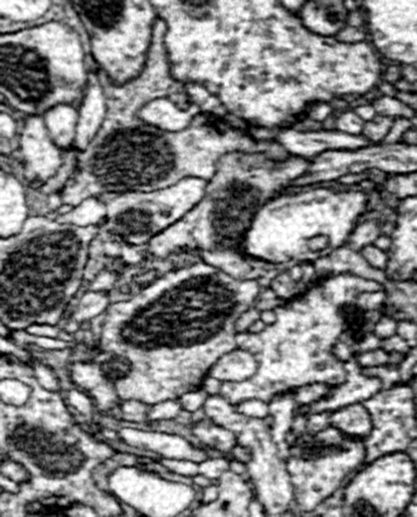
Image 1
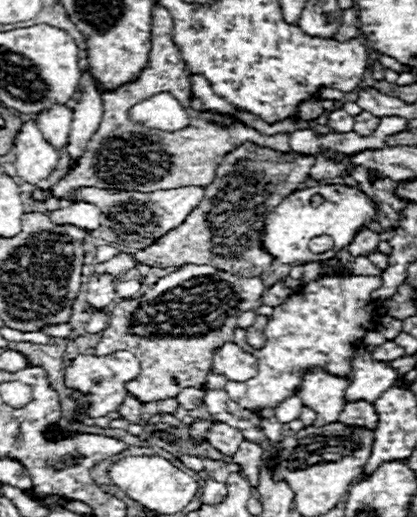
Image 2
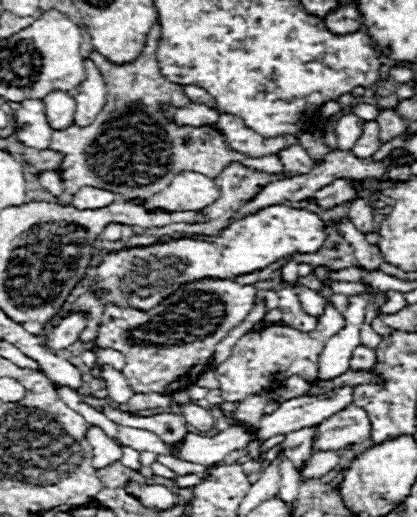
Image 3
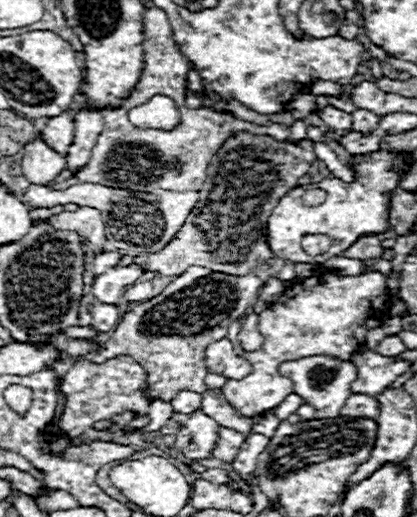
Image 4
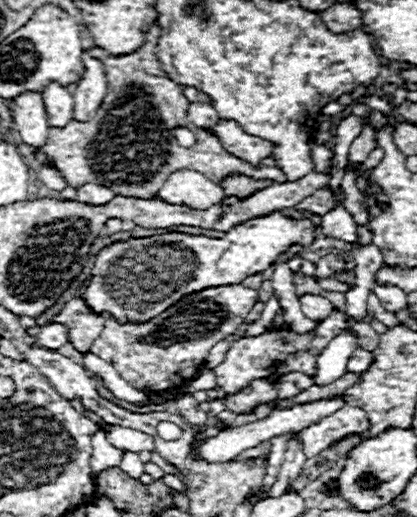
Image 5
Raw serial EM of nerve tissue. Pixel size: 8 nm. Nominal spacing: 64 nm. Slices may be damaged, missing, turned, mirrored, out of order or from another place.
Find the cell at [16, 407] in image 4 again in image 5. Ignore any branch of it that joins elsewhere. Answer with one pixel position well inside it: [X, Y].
[4, 388]

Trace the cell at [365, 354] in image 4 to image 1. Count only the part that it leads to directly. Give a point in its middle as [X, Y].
[360, 387]

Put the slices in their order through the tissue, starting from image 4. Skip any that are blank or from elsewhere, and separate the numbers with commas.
4, 2, 1, 3, 5

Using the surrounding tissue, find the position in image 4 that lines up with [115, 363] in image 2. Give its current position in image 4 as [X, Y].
[119, 367]

